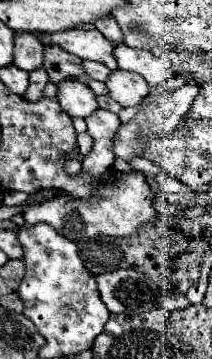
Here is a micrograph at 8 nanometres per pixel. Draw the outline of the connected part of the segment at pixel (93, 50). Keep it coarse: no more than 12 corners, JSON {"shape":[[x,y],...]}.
{"shape":[[96,29],[38,33],[44,45],[58,45],[80,59],[116,69],[114,45]]}

